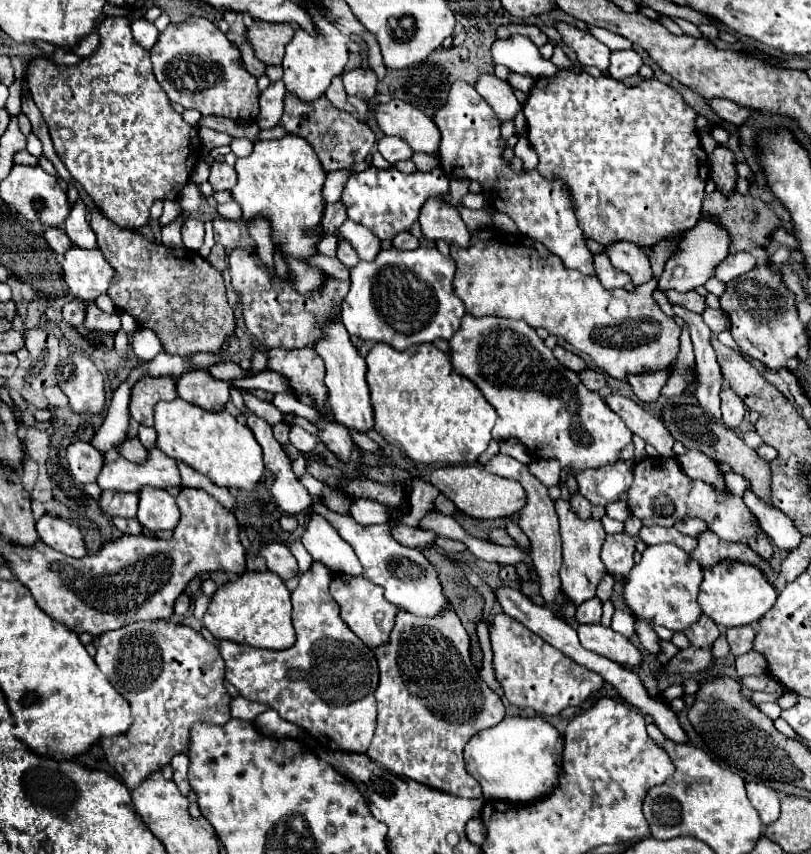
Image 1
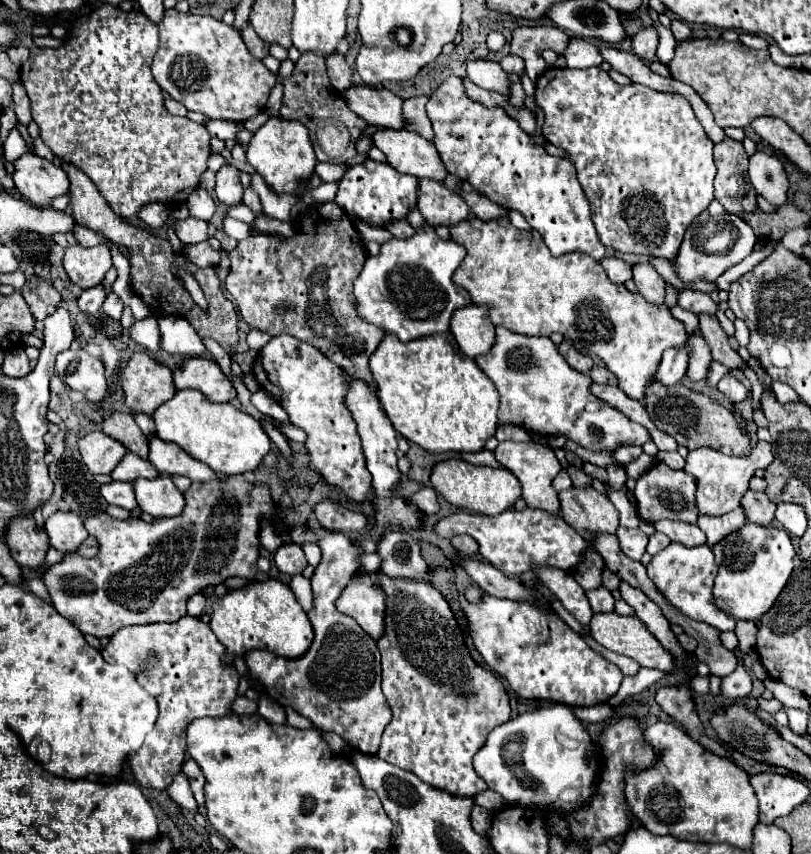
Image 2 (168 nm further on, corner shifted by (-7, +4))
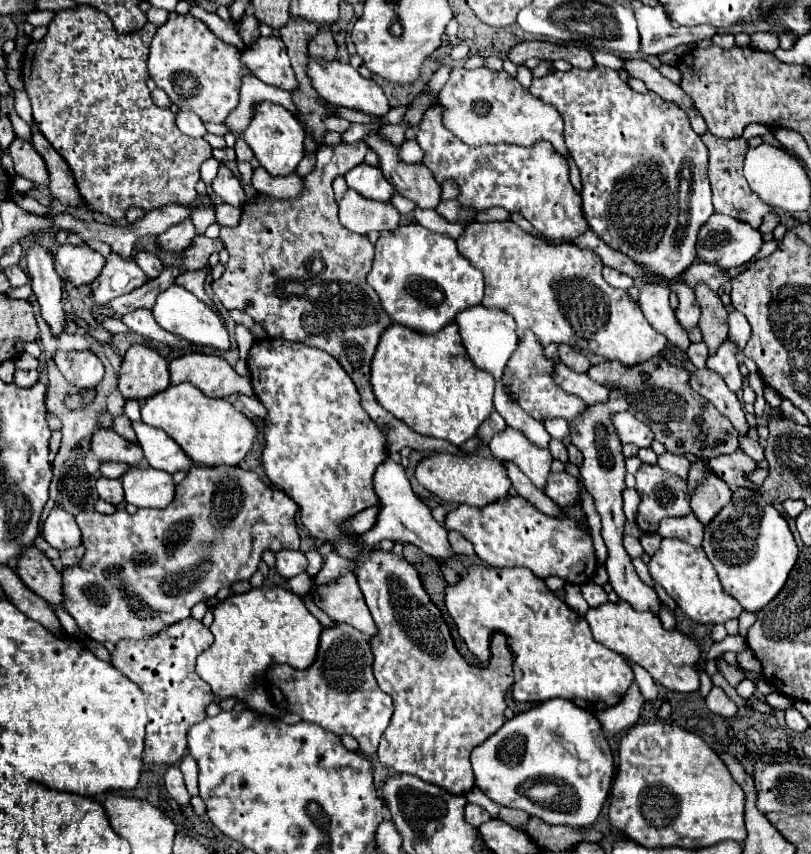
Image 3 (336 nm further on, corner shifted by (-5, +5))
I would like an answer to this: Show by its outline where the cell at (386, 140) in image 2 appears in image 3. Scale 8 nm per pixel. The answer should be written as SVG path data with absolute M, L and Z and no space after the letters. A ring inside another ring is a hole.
M404 140L398 148L398 158L406 164L420 164L424 158L424 152L416 140Z

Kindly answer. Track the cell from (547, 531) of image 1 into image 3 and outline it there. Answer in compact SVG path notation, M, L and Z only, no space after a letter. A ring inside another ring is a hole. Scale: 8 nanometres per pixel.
M506 428L504 432L496 434L488 446L496 458L514 462L536 488L544 490L554 460L546 448L534 446L524 434L516 432L514 428Z

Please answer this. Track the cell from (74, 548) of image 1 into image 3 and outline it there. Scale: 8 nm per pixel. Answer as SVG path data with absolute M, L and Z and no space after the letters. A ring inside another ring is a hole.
M62 508L52 510L50 516L44 520L42 536L56 550L66 550L66 548L74 548L74 546L82 544L80 528L78 528L74 516L64 512Z

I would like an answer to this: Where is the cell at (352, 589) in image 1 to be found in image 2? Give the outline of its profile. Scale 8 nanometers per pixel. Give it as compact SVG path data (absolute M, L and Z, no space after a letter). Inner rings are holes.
M360 571L352 577L352 583L346 585L342 595L336 601L340 613L350 615L370 637L376 641L384 633L384 599L382 589L374 587L372 575Z

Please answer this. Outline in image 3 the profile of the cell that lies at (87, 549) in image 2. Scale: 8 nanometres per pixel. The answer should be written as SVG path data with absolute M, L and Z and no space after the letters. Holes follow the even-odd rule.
M76 546L76 548L64 550L62 556L60 556L60 560L62 560L62 566L74 566L74 564L78 564L82 560L82 556L84 556L84 548Z

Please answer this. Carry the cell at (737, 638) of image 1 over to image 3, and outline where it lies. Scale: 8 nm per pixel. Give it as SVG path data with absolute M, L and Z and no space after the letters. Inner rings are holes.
M742 612L740 618L738 618L738 622L740 622L740 636L746 638L750 626L756 622L756 614L752 614L752 612Z

